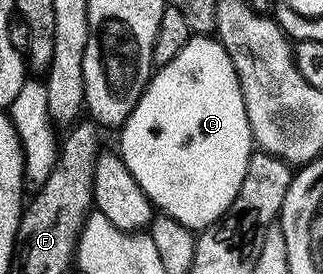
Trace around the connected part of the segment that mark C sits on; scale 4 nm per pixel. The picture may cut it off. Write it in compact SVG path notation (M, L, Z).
M195 35L187 42L185 49L181 49L181 53L177 53L177 57L173 57L173 61L169 61L169 65L158 68L152 74L150 83L143 91L143 96L139 98L137 105L132 109L131 116L122 120L122 127L123 132L119 135L119 148L117 148L118 154L129 169L129 173L133 173L137 185L141 185L147 198L162 214L181 221L181 225L186 227L202 229L217 222L227 212L229 205L237 197L237 189L241 189L241 181L245 181L245 169L249 165L249 157L253 153L253 140L251 126L245 113L245 101L241 93L239 78L233 69L233 61L229 57L229 53L223 48L223 44L219 42L218 38Z

